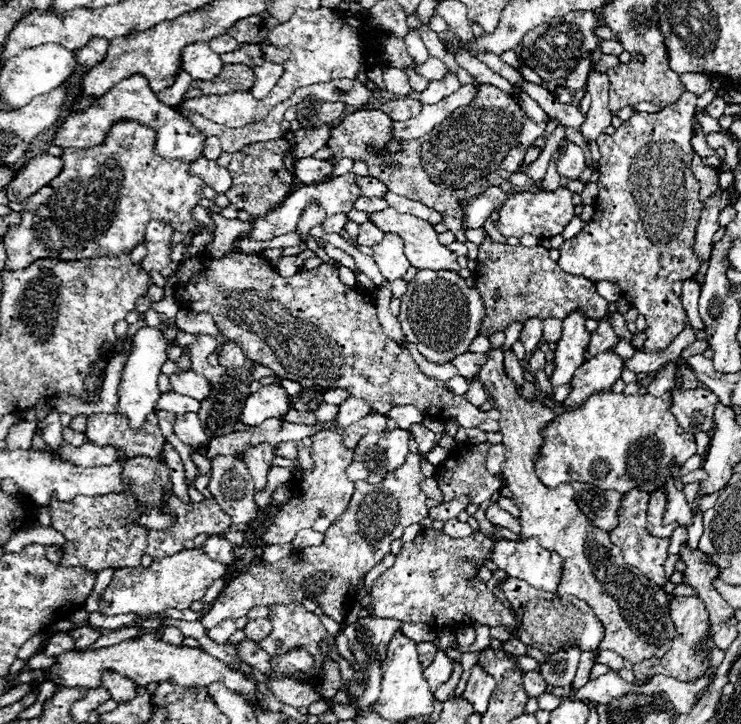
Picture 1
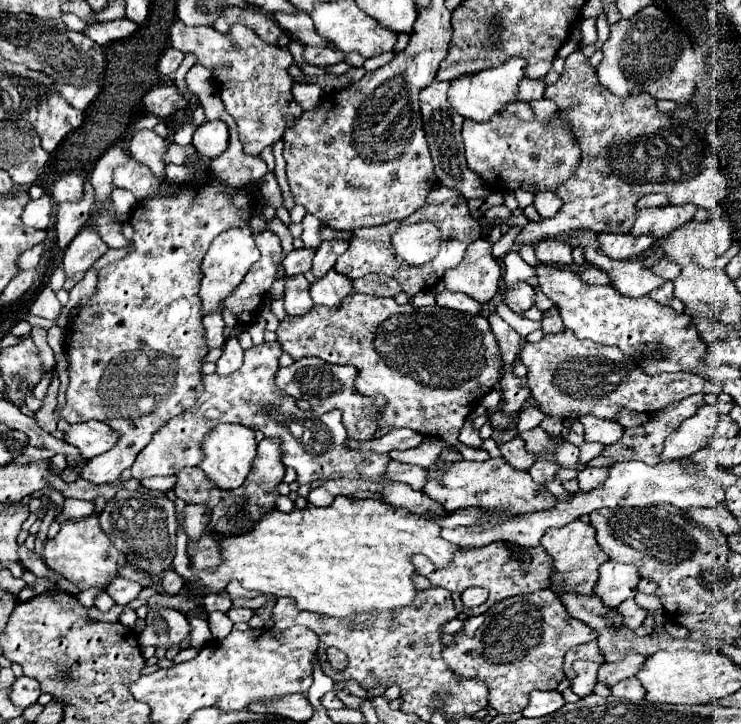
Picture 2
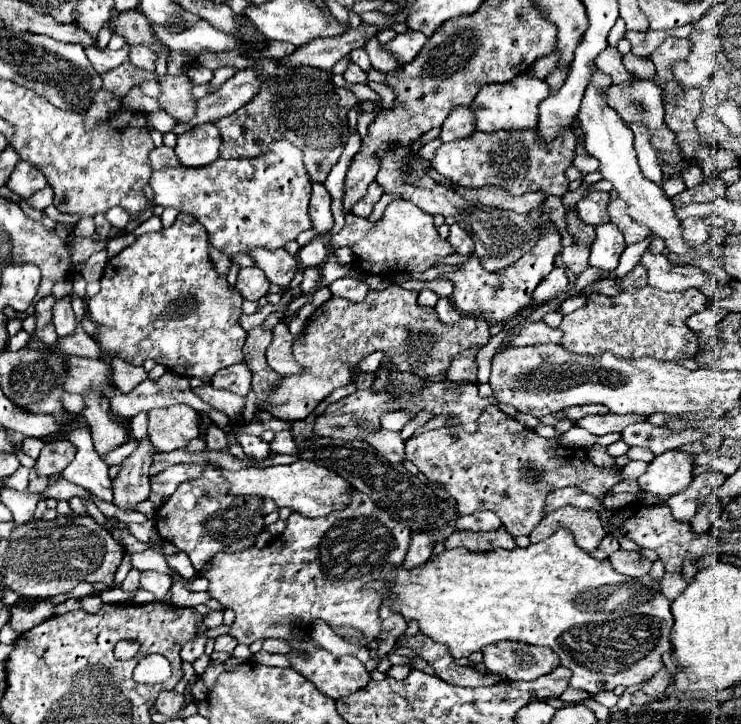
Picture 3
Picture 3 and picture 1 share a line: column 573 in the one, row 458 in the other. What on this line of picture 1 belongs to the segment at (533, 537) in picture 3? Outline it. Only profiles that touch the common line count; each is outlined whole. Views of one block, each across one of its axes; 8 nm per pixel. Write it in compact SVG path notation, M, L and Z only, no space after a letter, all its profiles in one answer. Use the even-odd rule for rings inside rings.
M502 348L488 350L488 362L480 368L478 380L494 400L494 408L500 410L500 432L504 436L502 444L506 448L502 474L512 492L512 500L520 510L520 534L524 538L536 536L542 548L552 550L564 558L558 594L584 600L602 620L604 640L598 646L600 650L614 650L632 664L652 656L664 656L670 650L672 638L676 634L668 616L670 596L660 586L648 582L640 570L624 562L620 548L610 542L608 532L596 528L576 506L574 488L570 484L564 484L564 488L556 492L546 488L534 472L534 458L542 446L540 430L544 428L544 422L550 422L556 416L554 410L544 406L540 398L520 398L516 382L512 382L504 370Z

